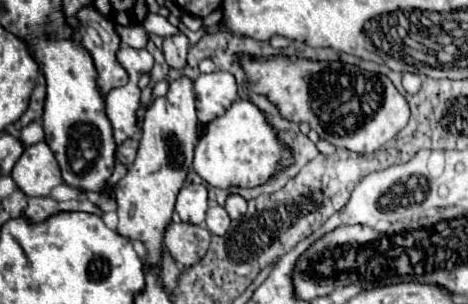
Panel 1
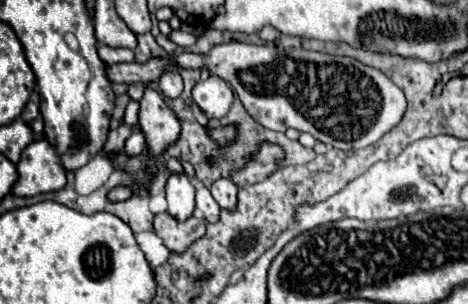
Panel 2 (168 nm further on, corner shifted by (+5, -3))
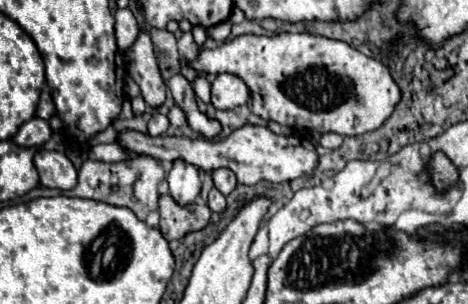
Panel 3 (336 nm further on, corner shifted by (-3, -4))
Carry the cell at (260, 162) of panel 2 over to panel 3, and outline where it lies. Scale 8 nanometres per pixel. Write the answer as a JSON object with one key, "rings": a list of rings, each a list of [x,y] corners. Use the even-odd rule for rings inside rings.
{"rings":[[[242,125],[222,141],[208,141],[208,139],[192,141],[186,137],[168,137],[168,135],[152,137],[148,133],[126,129],[118,133],[116,143],[126,151],[132,151],[136,155],[150,155],[164,163],[184,159],[186,163],[192,163],[206,171],[214,171],[216,167],[228,167],[236,173],[238,183],[244,185],[254,185],[258,181],[284,183],[290,179],[298,179],[302,175],[310,175],[318,167],[316,145],[310,141],[310,137],[304,139],[298,135],[276,135],[270,129],[258,125]]]}

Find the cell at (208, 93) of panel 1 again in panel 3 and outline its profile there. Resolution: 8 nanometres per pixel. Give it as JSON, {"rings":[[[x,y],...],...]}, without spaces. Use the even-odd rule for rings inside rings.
{"rings":[[[218,75],[212,83],[212,105],[216,109],[234,109],[250,101],[250,89],[238,75]]]}

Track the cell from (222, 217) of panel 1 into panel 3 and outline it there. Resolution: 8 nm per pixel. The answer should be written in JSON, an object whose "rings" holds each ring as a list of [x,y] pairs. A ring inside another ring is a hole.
{"rings":[[[212,189],[208,195],[208,207],[216,213],[222,213],[226,209],[226,197],[218,189]]]}

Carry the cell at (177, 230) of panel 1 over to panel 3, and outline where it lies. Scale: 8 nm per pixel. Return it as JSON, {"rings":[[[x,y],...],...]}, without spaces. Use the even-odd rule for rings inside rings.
{"rings":[[[160,195],[160,231],[168,241],[180,239],[190,231],[198,231],[208,225],[210,209],[208,205],[178,205],[170,195]]]}

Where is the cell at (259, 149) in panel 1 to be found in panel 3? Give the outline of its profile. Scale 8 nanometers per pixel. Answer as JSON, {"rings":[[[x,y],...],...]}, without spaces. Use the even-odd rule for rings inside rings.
{"rings":[[[196,77],[194,81],[192,81],[192,89],[194,89],[194,93],[202,99],[202,101],[208,101],[210,99],[210,83],[208,83],[208,79],[206,77]]]}

